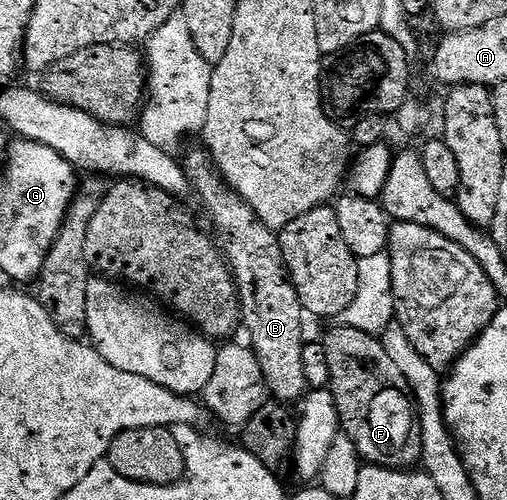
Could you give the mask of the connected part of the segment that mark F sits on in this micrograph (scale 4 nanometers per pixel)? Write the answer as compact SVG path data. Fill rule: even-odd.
M341 327L337 333L331 334L325 348L327 350L327 362L329 363L329 375L331 384L329 386L337 415L339 416L339 428L342 436L351 440L357 447L360 458L368 465L379 465L382 469L392 469L398 471L411 471L420 464L423 456L423 440L421 439L421 427L417 420L417 413L414 408L402 409L395 405L391 397L411 397L411 388L397 371L397 363L385 355L385 347L379 337L370 337L367 333Z

